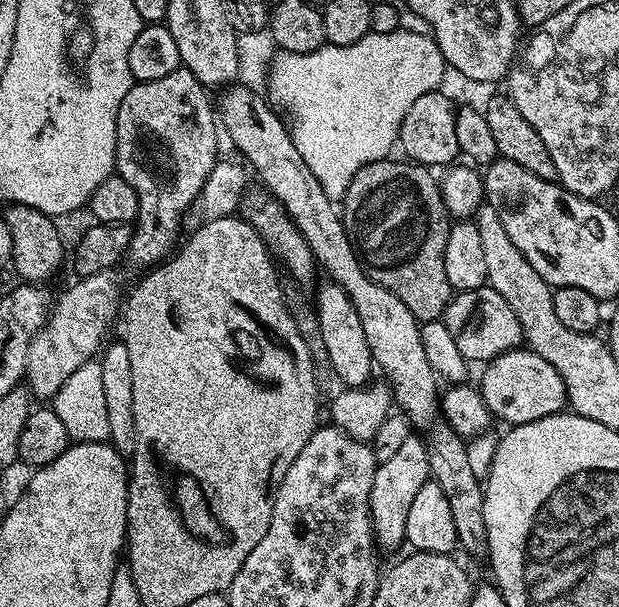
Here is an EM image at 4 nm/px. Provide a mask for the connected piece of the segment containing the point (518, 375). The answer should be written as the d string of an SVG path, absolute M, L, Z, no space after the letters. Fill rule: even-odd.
M527 347L508 349L487 362L483 369L484 374L481 375L480 381L478 380L480 394L493 418L497 422L505 421L505 426L525 425L561 412L568 405L568 392L566 383L562 383L562 375L558 375L558 371L554 371L554 367L550 367L550 363L546 363L546 359L542 359L542 355L538 355L533 349Z

